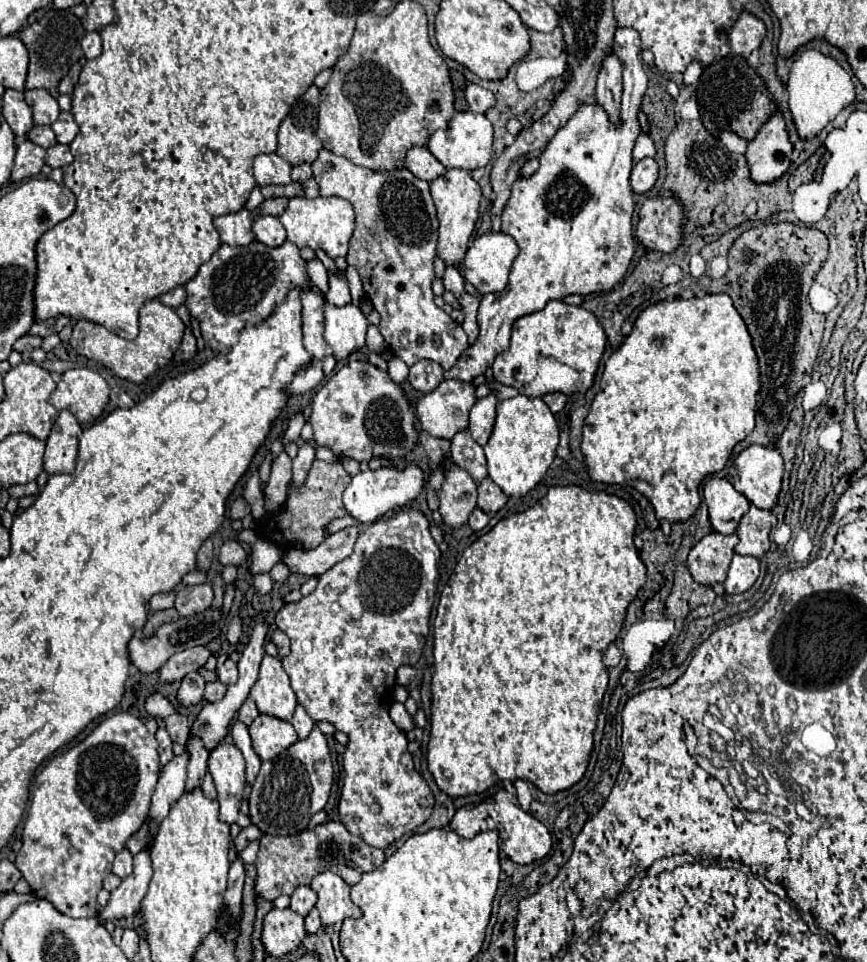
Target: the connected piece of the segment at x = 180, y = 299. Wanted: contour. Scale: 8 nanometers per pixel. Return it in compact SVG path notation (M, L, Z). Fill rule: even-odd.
M180 285L180 287L174 287L172 291L166 291L166 293L162 293L160 297L158 297L164 305L168 305L168 307L178 307L178 305L182 305L184 301L186 301L186 289Z

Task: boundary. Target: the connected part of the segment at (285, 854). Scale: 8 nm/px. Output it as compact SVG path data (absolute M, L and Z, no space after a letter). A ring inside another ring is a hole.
M326 821L312 831L304 831L300 835L288 837L272 837L262 835L260 851L256 859L258 879L256 879L256 893L264 899L274 901L278 895L292 895L298 885L310 885L310 881L322 873L332 871L340 875L348 885L358 883L362 873L374 871L384 863L384 849L370 847L362 841L362 837L348 833L348 829L340 821Z

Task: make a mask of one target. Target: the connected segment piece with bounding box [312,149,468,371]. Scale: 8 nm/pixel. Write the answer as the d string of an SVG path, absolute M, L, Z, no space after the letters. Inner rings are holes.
M322 149L318 159L312 163L314 179L320 185L320 195L336 195L352 203L356 211L356 227L354 235L350 239L350 249L346 255L346 261L356 267L364 291L370 297L374 309L380 313L380 333L386 339L386 347L394 357L400 357L408 367L420 361L430 359L442 365L444 371L450 371L454 363L458 361L458 355L466 351L468 337L464 329L450 319L450 315L444 309L438 309L432 295L432 279L434 269L432 261L436 257L436 241L438 241L438 219L436 219L436 207L432 203L430 187L426 181L414 177L408 169L392 169L392 171L372 171L360 165L354 165L352 161L334 155L328 149Z

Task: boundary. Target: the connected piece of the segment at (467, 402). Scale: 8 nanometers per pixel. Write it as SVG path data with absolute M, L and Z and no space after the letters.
M446 379L418 401L416 415L424 431L434 437L452 439L468 427L468 413L476 401L476 387L472 383Z

